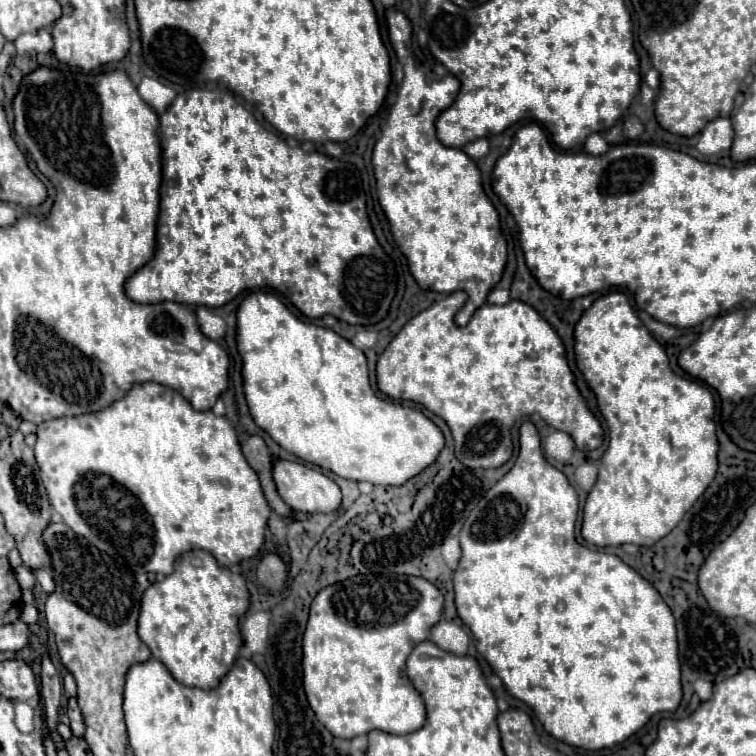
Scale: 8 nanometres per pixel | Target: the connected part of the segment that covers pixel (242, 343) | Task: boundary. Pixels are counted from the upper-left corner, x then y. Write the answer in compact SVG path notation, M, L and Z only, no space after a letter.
M256 291L252 295L248 295L240 309L238 309L238 351L242 355L244 367L242 367L242 375L244 375L244 393L246 393L246 401L248 401L248 409L250 415L254 417L256 425L262 427L282 449L294 453L296 457L314 463L322 469L328 469L344 479L352 479L352 481L368 481L374 485L386 485L386 487L398 487L404 485L410 477L418 475L422 469L426 469L428 465L432 465L438 457L438 453L444 447L444 435L442 431L434 425L434 421L430 421L424 413L410 409L410 407L402 407L398 403L388 403L384 399L380 399L374 389L370 387L370 373L368 373L368 363L366 363L366 355L354 347L350 341L346 341L344 337L340 337L338 333L318 327L314 323L306 323L300 317L296 317L276 295L272 293L264 293L264 291Z

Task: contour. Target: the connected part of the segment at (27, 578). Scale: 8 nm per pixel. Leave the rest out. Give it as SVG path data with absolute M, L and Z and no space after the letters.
M16 567L16 569L14 569L14 573L16 573L16 581L20 583L20 587L22 587L22 589L32 589L32 587L34 587L36 577L32 575L32 571L30 571L30 569L26 569L26 567Z

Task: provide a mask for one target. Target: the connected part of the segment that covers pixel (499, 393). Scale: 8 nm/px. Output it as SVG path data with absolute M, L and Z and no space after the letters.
M454 291L448 299L410 319L392 339L378 359L378 389L392 399L422 403L442 417L454 437L456 457L466 467L500 467L512 457L512 427L522 417L538 413L548 425L568 433L580 451L594 451L604 443L604 429L592 415L586 399L576 387L576 377L568 365L566 349L550 323L530 305L510 301L506 305L482 305L466 327L454 323L454 315L464 305L464 291Z

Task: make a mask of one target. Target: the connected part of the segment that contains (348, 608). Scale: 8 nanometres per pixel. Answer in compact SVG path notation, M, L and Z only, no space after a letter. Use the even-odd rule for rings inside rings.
M358 575L354 579L334 583L314 597L304 631L304 691L318 721L322 721L334 737L352 739L374 729L392 735L406 735L418 731L426 723L426 707L406 675L406 659L418 643L430 639L430 629L440 621L442 607L442 593L424 577L410 575ZM364 583L370 589L370 595L362 601L362 607L356 609L352 603L356 597L354 587L362 587Z

